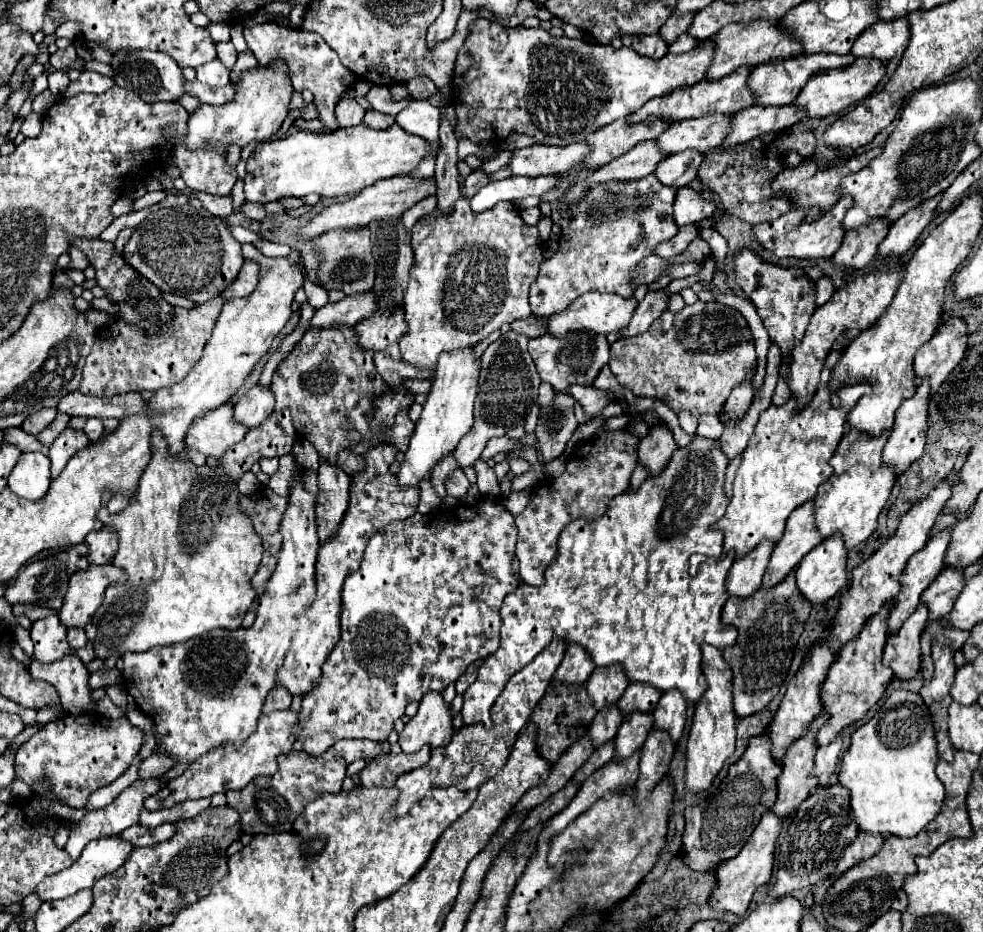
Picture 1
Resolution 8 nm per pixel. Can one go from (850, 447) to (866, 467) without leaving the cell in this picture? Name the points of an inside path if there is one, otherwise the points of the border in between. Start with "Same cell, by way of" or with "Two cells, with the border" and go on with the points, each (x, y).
Same cell, by way of (862, 455)

